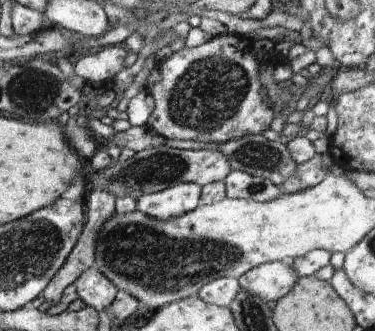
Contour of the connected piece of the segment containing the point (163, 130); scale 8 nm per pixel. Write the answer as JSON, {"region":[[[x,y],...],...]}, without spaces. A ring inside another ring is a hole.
{"region":[[[231,33],[221,34],[200,46],[185,46],[151,70],[145,90],[153,96],[155,108],[146,124],[155,133],[169,140],[199,140],[217,144],[248,134],[261,134],[271,128],[273,110],[267,105],[265,96],[270,95],[272,85],[263,82],[259,70],[261,65],[252,46],[247,46],[247,40],[241,42],[240,37]]]}

